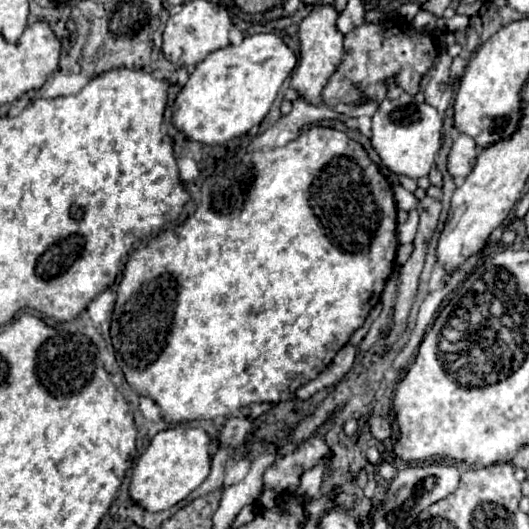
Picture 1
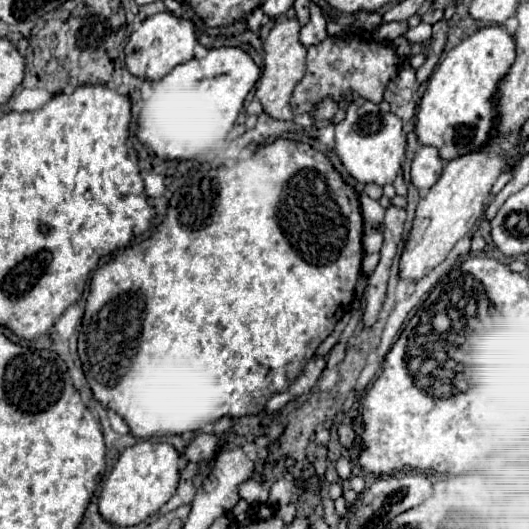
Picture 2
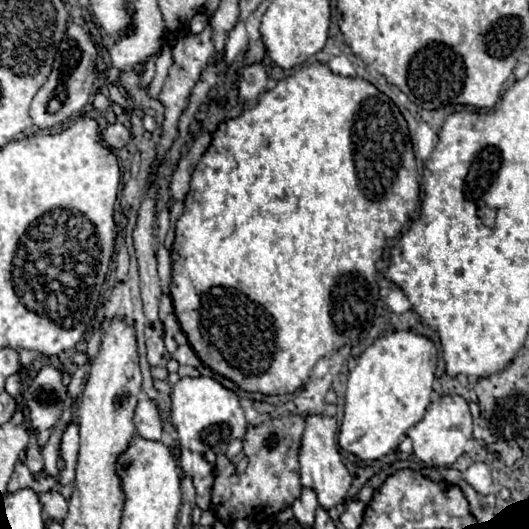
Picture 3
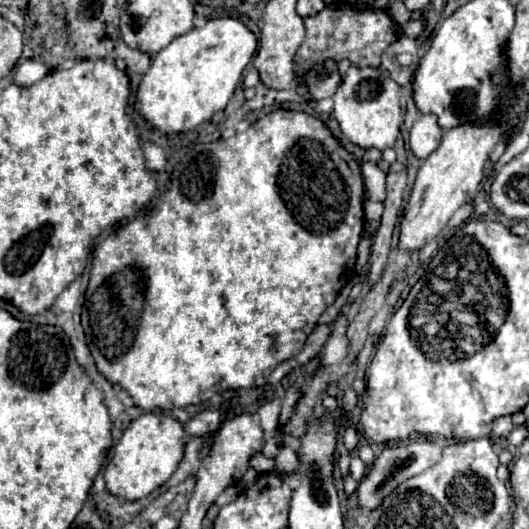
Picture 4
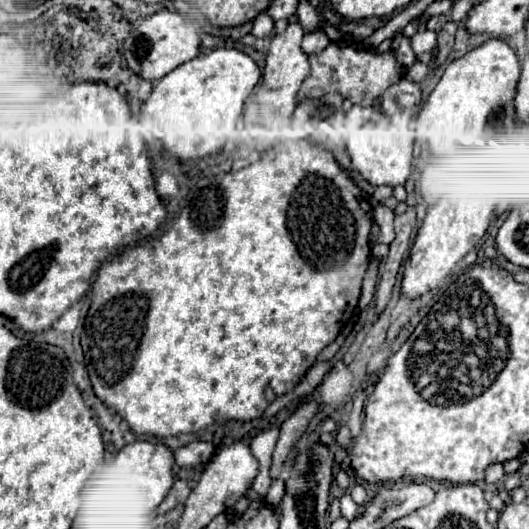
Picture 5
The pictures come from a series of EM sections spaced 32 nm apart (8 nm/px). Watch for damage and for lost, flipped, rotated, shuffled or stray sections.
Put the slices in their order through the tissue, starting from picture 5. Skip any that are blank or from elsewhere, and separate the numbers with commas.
5, 4, 2, 1, 3

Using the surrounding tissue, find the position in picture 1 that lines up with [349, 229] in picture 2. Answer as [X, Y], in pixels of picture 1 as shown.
[382, 219]

